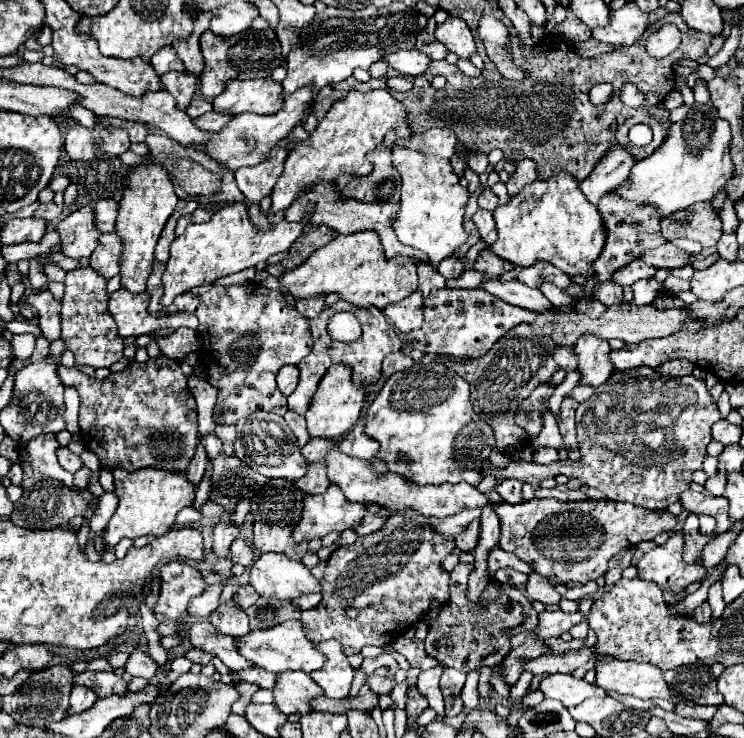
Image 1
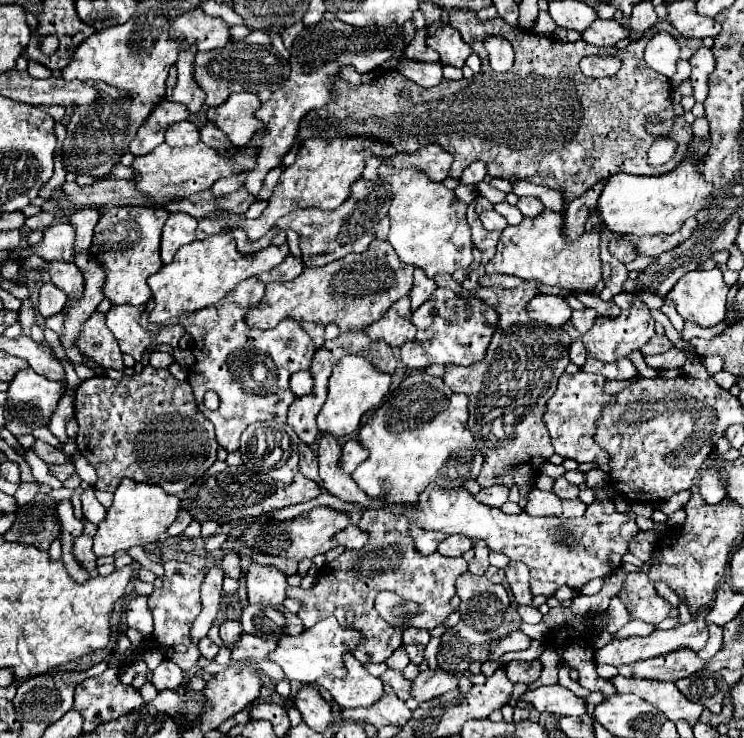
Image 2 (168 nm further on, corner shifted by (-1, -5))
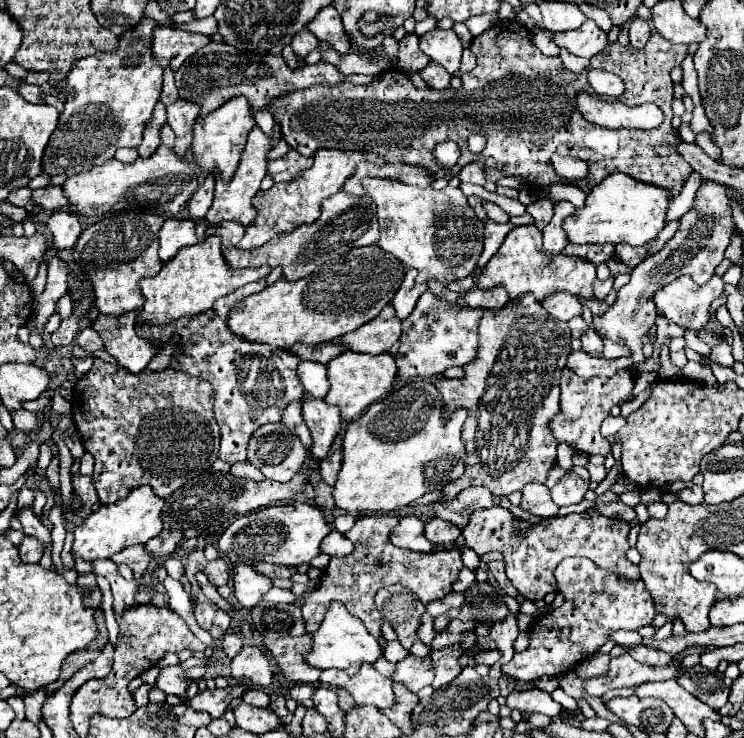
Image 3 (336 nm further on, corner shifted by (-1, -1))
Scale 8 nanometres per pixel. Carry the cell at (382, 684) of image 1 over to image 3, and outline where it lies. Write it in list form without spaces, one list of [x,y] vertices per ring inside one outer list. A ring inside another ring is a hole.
[[[408,655],[396,663],[394,681],[404,683],[412,693],[418,693],[422,687],[432,685],[434,679],[434,663],[432,657],[414,657]]]

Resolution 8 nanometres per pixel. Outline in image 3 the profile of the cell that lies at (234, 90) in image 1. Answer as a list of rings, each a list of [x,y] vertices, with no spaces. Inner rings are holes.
[[[234,97],[228,103],[224,103],[218,111],[210,115],[202,115],[194,123],[194,137],[192,137],[192,159],[200,167],[202,175],[214,175],[222,181],[230,181],[234,177],[234,171],[238,169],[242,145],[246,143],[246,137],[250,129],[254,127],[254,119],[248,109],[248,101],[244,97]]]

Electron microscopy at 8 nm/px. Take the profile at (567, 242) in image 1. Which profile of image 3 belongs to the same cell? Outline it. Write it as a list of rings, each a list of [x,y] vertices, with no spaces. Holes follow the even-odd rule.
[[[524,225],[512,229],[498,249],[498,253],[486,263],[480,271],[478,287],[480,289],[494,289],[504,287],[508,291],[510,301],[516,301],[524,295],[534,295],[536,301],[546,299],[552,293],[566,291],[582,299],[592,297],[592,281],[596,279],[596,267],[580,257],[566,257],[566,255],[552,255],[542,249],[542,231],[536,225]]]

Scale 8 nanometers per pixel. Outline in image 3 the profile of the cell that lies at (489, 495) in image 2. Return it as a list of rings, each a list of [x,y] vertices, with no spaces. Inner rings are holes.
[[[468,487],[454,501],[450,501],[450,505],[436,503],[432,507],[432,513],[438,513],[438,517],[464,529],[474,511],[488,507],[492,507],[492,493],[486,487]]]

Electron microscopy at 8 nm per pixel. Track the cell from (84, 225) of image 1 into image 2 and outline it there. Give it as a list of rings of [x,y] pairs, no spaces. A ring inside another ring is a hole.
[[[58,223],[44,231],[44,239],[40,245],[22,251],[22,257],[28,257],[30,253],[38,253],[48,261],[64,261],[64,263],[74,261],[76,255],[74,241],[76,241],[76,229],[68,223]]]

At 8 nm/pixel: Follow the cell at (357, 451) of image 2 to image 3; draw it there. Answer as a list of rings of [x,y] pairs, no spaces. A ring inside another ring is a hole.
[[[336,451],[336,453],[332,453],[330,457],[326,457],[324,461],[320,461],[318,471],[320,471],[324,483],[328,483],[328,485],[334,485],[334,483],[336,483],[340,463],[342,463],[342,453],[340,453],[340,451]]]

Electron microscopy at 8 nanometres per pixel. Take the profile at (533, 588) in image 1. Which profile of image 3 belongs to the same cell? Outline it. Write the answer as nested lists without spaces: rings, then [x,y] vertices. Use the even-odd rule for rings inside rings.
[[[488,561],[486,567],[488,567],[490,575],[496,579],[496,583],[504,589],[506,595],[510,595],[510,597],[518,597],[518,591],[506,581],[506,573],[504,573],[504,565],[502,565],[502,561]]]

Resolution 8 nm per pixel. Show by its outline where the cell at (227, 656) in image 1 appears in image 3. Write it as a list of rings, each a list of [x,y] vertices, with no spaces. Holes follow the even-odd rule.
[[[308,633],[302,637],[280,637],[276,641],[266,639],[264,647],[278,661],[278,667],[288,679],[296,683],[318,683],[322,669],[306,663],[306,655],[312,651],[312,637]]]

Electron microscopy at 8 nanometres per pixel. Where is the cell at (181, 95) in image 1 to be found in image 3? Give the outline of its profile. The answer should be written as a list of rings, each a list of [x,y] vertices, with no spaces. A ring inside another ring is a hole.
[[[158,103],[156,109],[154,109],[154,117],[144,127],[144,137],[142,137],[142,143],[138,145],[138,155],[140,157],[150,157],[150,153],[154,153],[158,149],[160,127],[164,123],[166,123],[166,107],[162,103]]]

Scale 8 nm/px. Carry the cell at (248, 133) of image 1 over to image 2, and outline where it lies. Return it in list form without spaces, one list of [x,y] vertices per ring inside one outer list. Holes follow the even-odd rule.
[[[258,129],[248,145],[230,147],[230,149],[212,149],[206,143],[170,149],[166,143],[162,143],[152,153],[134,159],[132,167],[138,173],[136,185],[140,191],[152,195],[156,199],[156,205],[166,199],[184,199],[192,193],[210,189],[212,183],[222,177],[232,177],[232,175],[240,175],[244,171],[254,169],[258,153],[260,153],[262,137],[266,137],[266,129]]]

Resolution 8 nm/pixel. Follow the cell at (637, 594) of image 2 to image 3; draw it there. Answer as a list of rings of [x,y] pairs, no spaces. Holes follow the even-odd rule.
[[[568,557],[556,567],[558,591],[564,597],[564,603],[542,615],[538,623],[530,625],[530,643],[524,651],[514,653],[512,661],[502,665],[502,671],[520,681],[536,681],[538,677],[550,675],[556,677],[560,673],[570,671],[576,663],[594,655],[610,637],[610,633],[618,629],[638,631],[652,623],[656,609],[650,601],[650,593],[642,581],[618,581],[614,573],[606,573],[606,569],[598,569],[590,559],[584,557]]]

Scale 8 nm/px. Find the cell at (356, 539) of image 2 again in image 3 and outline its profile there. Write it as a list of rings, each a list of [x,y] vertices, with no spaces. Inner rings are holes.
[[[332,531],[320,545],[320,551],[330,555],[330,557],[344,557],[354,549],[354,543],[350,539],[346,539],[342,533]]]

